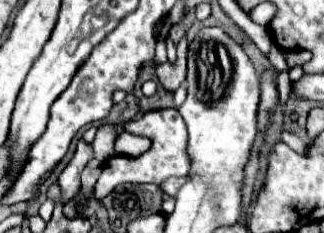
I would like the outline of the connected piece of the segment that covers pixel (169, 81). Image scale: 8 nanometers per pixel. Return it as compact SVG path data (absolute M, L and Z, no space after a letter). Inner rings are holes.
M182 40L178 54L176 54L176 62L174 64L164 62L156 66L156 76L160 84L170 92L174 92L186 80L186 50L188 50L188 42Z

